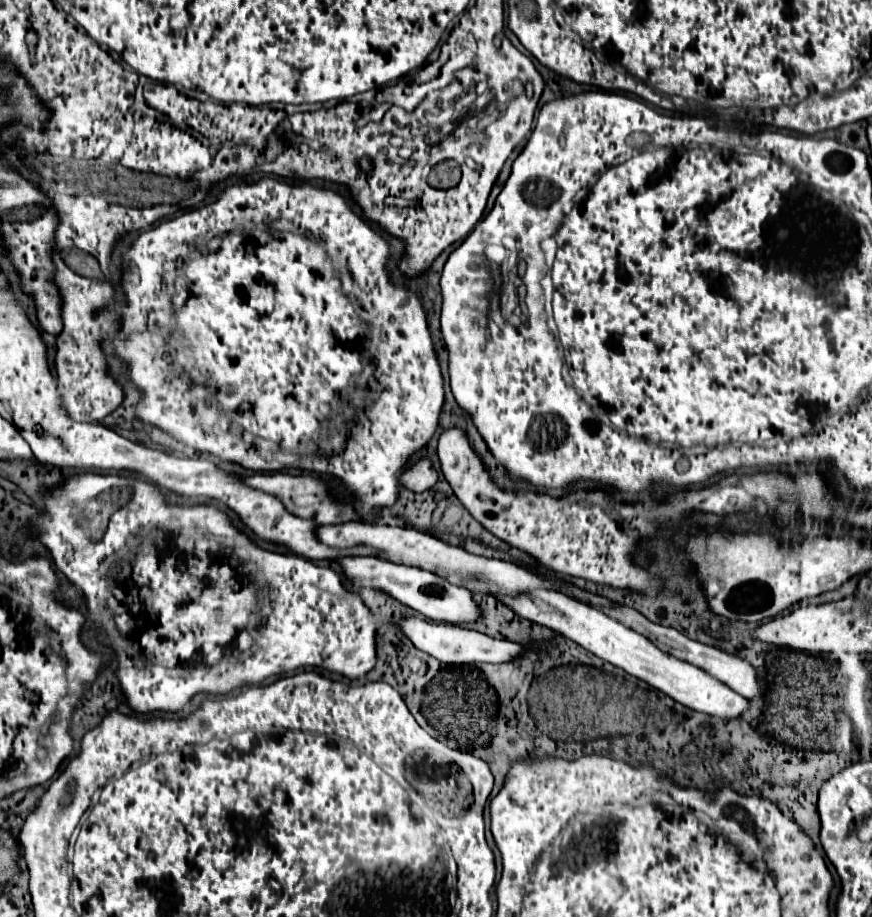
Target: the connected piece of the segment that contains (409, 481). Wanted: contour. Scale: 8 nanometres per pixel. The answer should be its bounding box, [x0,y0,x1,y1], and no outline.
[399,457,437,493]

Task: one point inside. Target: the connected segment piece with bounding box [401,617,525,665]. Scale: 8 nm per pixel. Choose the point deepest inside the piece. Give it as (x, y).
(452, 644)

